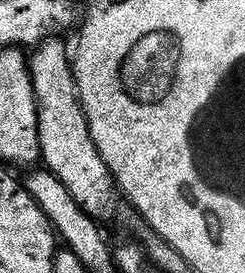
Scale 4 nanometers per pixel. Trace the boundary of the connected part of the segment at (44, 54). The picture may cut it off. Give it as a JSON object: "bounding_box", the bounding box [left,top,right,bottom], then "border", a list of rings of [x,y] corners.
{"bounding_box":[28,35,136,223],"border":[[[50,35],[32,53],[28,60],[29,73],[33,76],[37,99],[39,157],[44,168],[57,176],[75,203],[90,217],[99,221],[115,217],[124,219],[127,223],[136,222],[136,214],[128,211],[113,174],[103,163],[102,156],[91,139],[70,50],[68,53],[64,43],[56,35]]]}

